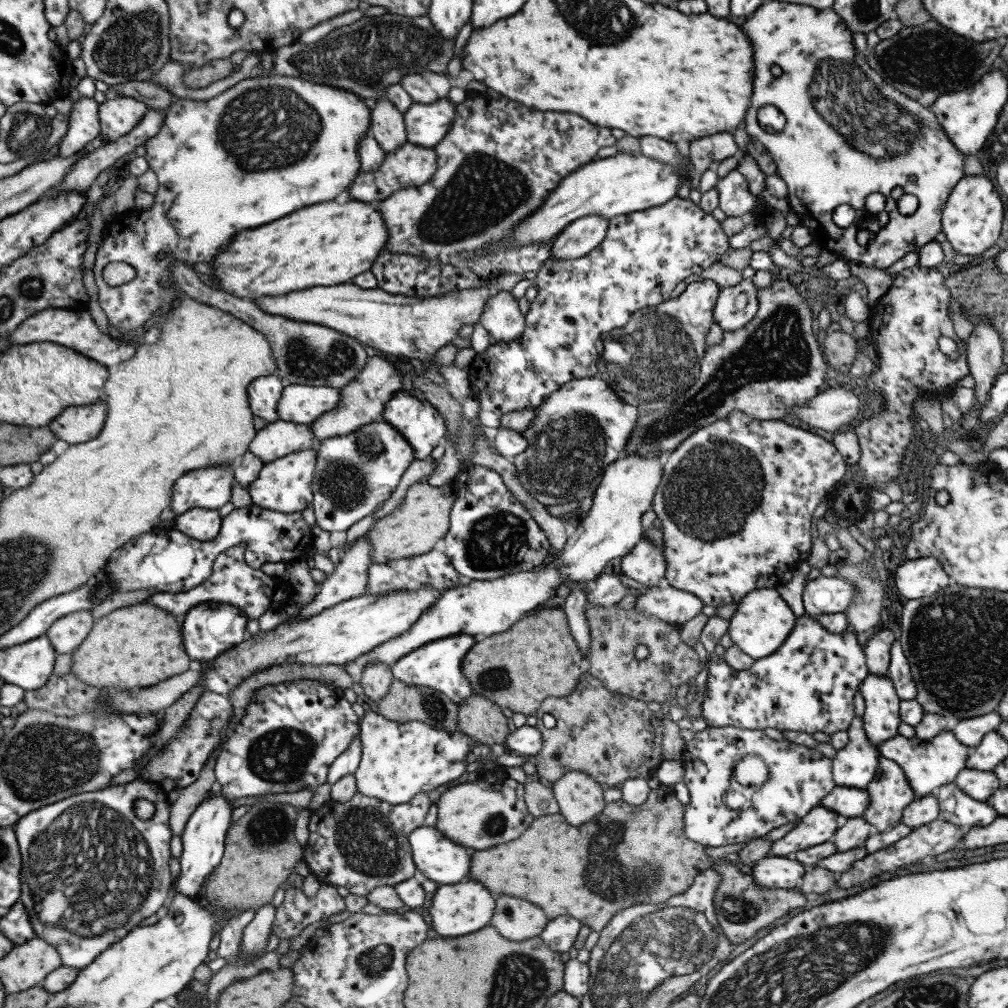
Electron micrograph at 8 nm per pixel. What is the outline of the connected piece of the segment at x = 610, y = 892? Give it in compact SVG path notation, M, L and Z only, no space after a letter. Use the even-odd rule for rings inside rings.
M661 783L657 789L650 791L646 802L640 806L620 799L608 803L602 812L580 826L568 824L560 812L535 817L528 830L514 842L496 846L492 850L471 851L468 875L482 882L492 894L508 894L540 906L549 920L568 915L583 925L588 925L592 931L601 931L617 912L629 906L640 903L658 905L683 894L692 886L700 872L711 868L714 859L706 855L706 847L685 835L684 811L685 806L676 799L673 787ZM612 834L620 834L614 858Z

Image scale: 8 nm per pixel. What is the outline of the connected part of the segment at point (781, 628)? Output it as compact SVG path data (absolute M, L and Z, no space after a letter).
M756 589L737 602L736 610L730 618L728 635L740 651L754 660L759 660L780 649L794 630L797 618L776 589Z

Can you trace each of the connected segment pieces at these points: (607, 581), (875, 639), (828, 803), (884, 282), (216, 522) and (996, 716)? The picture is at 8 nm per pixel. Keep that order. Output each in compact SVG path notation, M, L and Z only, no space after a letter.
M606 571L602 573L594 582L592 582L591 591L587 593L587 603L594 606L612 606L622 600L629 592L629 588L620 583L618 575L623 575L617 571Z
M882 630L874 636L864 638L864 654L869 673L878 676L888 675L891 662L890 650L894 640L895 634L892 630Z
M836 785L827 794L821 804L846 818L862 817L870 806L871 798L867 789L857 789Z
M854 261L849 264L852 275L858 277L868 288L865 303L874 306L892 287L894 276L890 275L886 269L864 266Z
M194 508L177 515L174 528L194 540L206 542L216 538L221 529L221 519L218 510Z
M992 711L974 718L961 720L951 731L954 736L970 748L978 746L989 732L996 731L1003 718L1000 713Z

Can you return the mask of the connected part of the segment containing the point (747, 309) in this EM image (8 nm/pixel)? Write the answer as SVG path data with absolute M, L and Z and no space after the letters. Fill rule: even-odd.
M743 280L736 286L722 289L713 310L713 322L716 322L725 333L746 326L759 309L757 294L758 289L750 280ZM738 296L746 296L744 308L734 305Z

